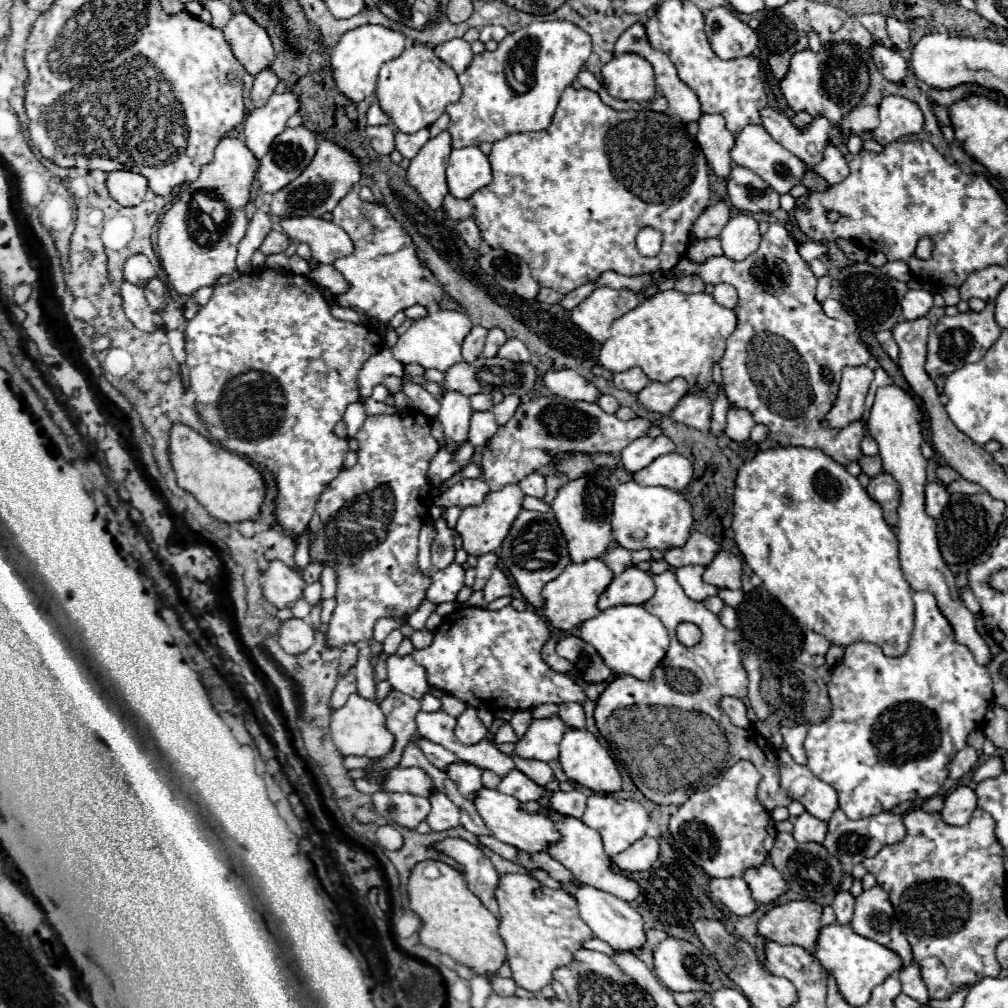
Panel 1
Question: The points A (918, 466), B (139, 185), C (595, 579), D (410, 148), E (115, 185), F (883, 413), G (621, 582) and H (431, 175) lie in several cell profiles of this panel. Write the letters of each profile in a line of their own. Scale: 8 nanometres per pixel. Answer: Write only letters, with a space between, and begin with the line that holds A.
A F
B E
C
D
G
H

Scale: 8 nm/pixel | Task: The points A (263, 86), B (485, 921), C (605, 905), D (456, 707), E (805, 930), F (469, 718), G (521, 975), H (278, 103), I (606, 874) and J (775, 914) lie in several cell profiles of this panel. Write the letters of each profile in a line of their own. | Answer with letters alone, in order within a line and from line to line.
A
B
C
D
E J
F
G
H
I

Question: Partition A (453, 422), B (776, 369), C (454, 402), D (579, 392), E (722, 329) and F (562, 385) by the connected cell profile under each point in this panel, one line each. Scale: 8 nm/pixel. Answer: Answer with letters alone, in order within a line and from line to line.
A C
B
D F
E

